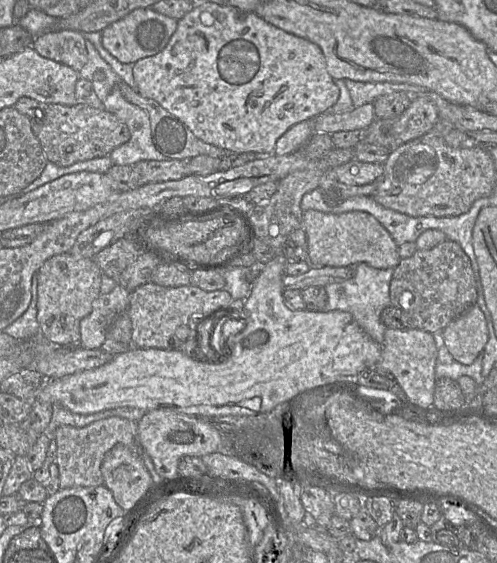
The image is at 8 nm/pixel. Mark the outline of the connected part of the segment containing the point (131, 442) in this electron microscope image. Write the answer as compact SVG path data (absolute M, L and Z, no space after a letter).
M118 416L100 419L85 427L60 426L54 438L61 489L104 485L101 464L105 454L116 444L123 444L137 454L136 423Z

